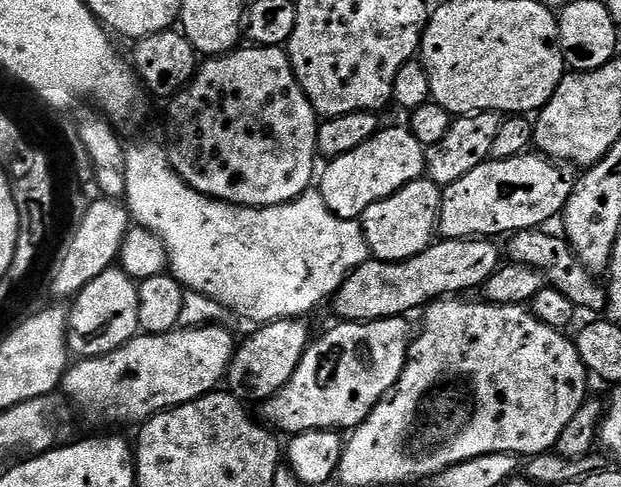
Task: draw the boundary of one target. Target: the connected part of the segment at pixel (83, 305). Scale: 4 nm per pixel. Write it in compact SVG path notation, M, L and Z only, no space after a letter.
M116 265L101 273L101 277L93 277L93 281L74 296L67 317L67 349L72 356L92 359L116 351L140 331L139 283L130 279L122 266Z

